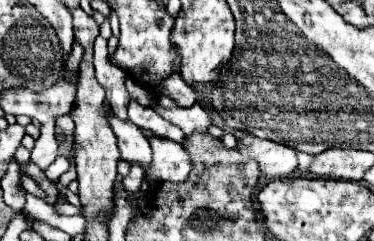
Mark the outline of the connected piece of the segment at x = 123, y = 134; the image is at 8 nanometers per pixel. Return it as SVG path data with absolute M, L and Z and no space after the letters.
M112 116L110 124L118 136L120 156L130 164L138 164L144 170L148 170L152 160L152 148L150 148L150 142L138 130L138 126L134 126L132 122L122 122L116 116Z

